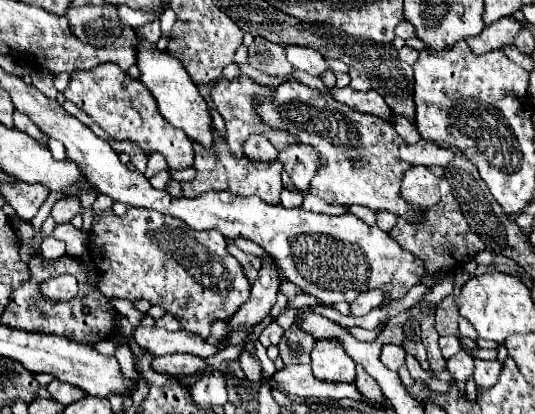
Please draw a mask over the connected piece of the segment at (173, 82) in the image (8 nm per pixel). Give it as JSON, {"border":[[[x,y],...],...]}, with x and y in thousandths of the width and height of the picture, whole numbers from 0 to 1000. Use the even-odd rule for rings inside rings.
{"border":[[[265,99],[258,109],[258,167],[262,167],[262,196],[284,220],[288,239],[295,244],[295,263],[303,273],[303,283],[340,312],[363,345],[378,350],[378,355],[396,355],[400,345],[400,307],[396,307],[396,283],[393,283],[393,263],[385,254],[385,244],[378,239],[378,229],[370,225],[366,205],[359,200],[355,181],[344,171],[340,152],[333,143],[325,143],[321,133],[314,133],[310,123],[295,123],[292,109]]]}

